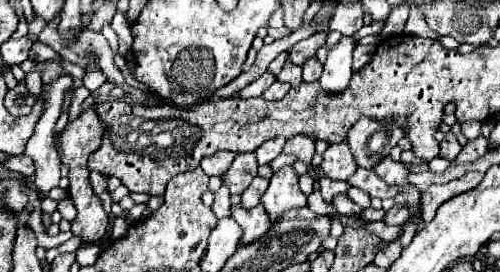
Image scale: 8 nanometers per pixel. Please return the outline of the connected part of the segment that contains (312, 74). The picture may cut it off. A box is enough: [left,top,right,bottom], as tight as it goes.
[303,58,321,82]

